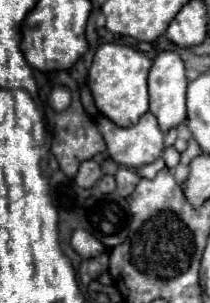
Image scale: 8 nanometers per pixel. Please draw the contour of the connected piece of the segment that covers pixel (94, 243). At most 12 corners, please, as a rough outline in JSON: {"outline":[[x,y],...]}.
{"outline":[[75,230],[71,246],[81,258],[95,258],[105,246],[87,230]]}

